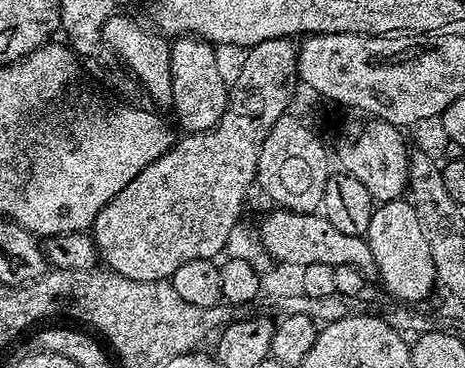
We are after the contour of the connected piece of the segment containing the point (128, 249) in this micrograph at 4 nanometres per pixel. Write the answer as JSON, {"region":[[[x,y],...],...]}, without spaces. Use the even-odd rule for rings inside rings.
{"region":[[[273,38],[249,47],[245,51],[246,59],[243,60],[242,67],[238,70],[238,75],[235,76],[234,82],[232,78],[232,81],[229,83],[224,116],[220,116],[218,123],[211,130],[196,132],[195,134],[183,133],[175,141],[174,145],[170,147],[168,153],[157,158],[152,164],[148,164],[148,168],[144,168],[144,172],[140,172],[140,176],[136,176],[136,180],[132,180],[132,184],[128,184],[128,188],[124,188],[116,196],[112,196],[112,200],[108,200],[108,204],[96,216],[92,227],[92,237],[99,259],[114,273],[124,276],[128,280],[165,282],[174,275],[176,268],[180,268],[180,264],[188,264],[188,260],[204,260],[205,258],[214,260],[219,257],[218,253],[221,255],[225,251],[228,244],[228,236],[232,236],[232,228],[236,228],[243,221],[242,205],[246,202],[246,193],[249,192],[250,186],[252,190],[258,176],[260,148],[264,148],[264,140],[268,140],[268,132],[272,132],[276,120],[280,120],[280,116],[284,116],[291,109],[290,101],[293,100],[294,93],[300,90],[298,80],[298,46],[292,43],[293,41],[290,38]]]}

